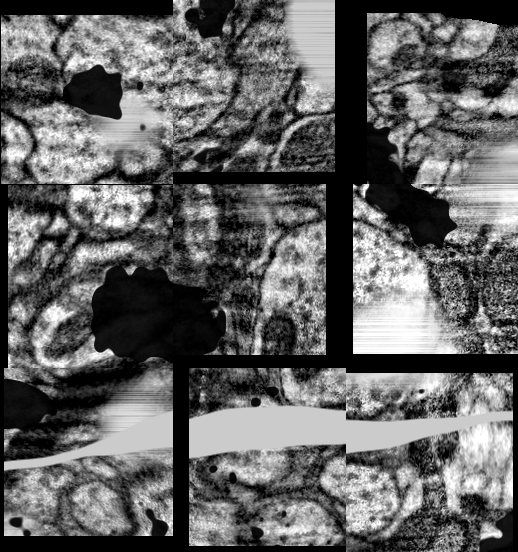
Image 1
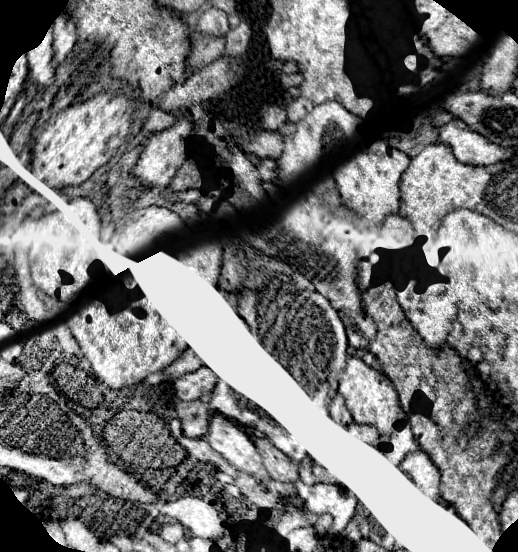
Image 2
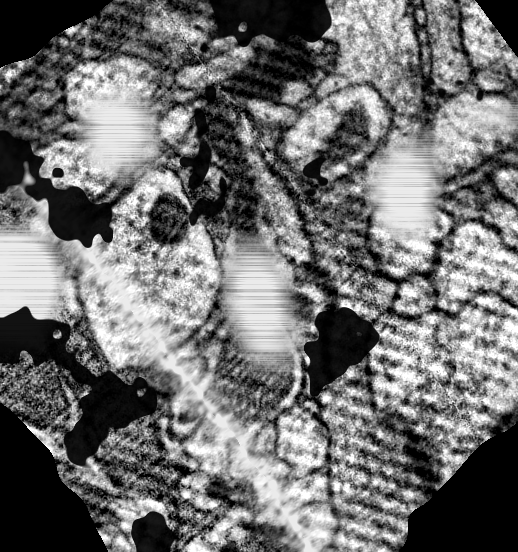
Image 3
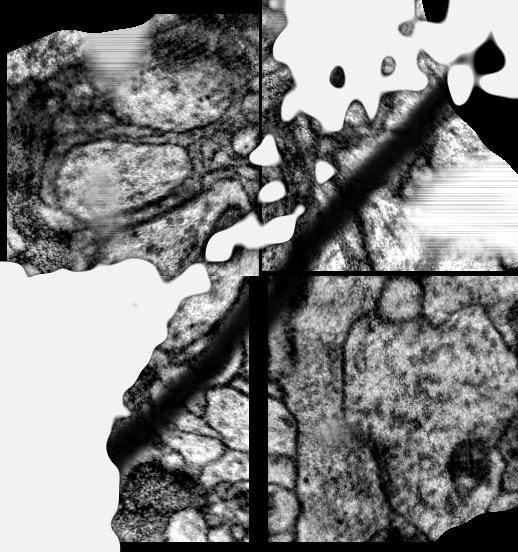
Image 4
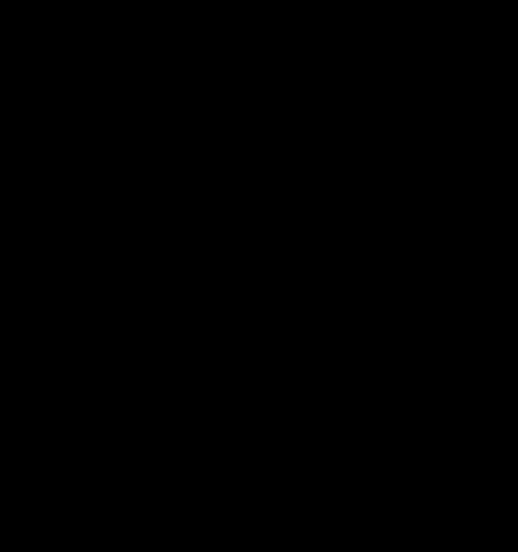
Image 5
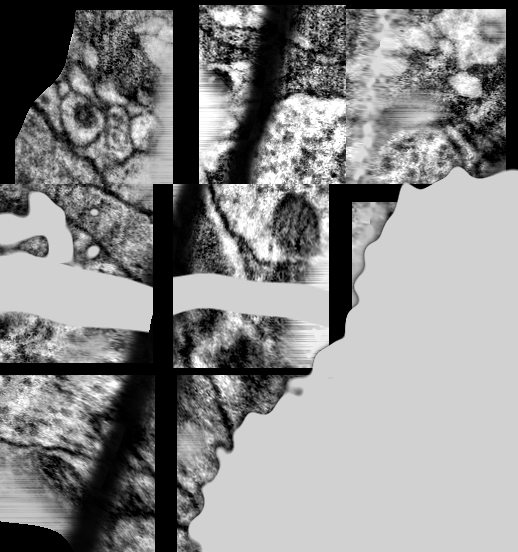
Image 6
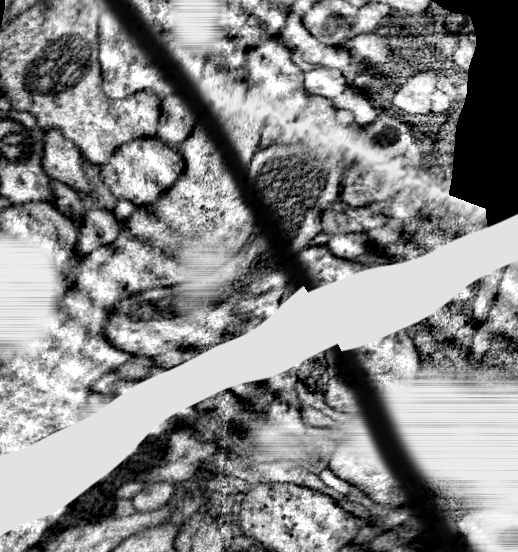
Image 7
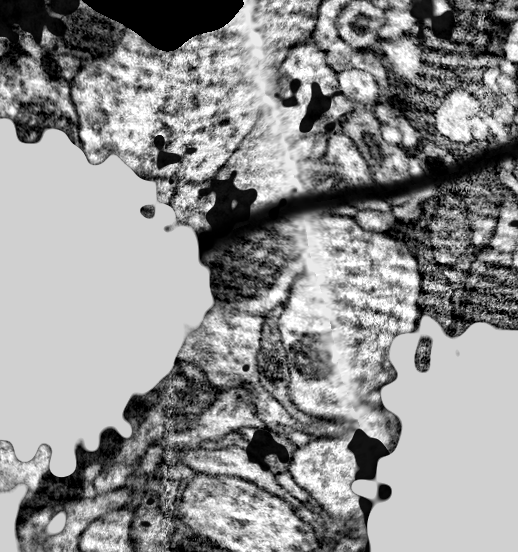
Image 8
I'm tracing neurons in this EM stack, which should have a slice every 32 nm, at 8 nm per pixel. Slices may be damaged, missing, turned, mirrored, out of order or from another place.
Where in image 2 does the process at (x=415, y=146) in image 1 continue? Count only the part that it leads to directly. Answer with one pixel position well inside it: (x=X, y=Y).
(x=279, y=466)

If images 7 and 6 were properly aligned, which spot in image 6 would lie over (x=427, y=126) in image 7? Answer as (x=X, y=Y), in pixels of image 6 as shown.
(x=209, y=47)

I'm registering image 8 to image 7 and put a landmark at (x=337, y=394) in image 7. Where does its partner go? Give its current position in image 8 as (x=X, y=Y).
(x=297, y=389)

